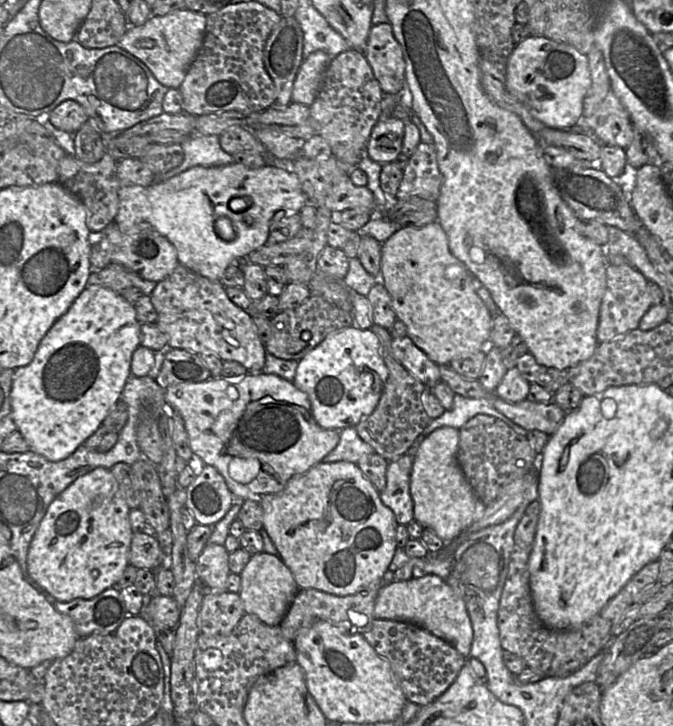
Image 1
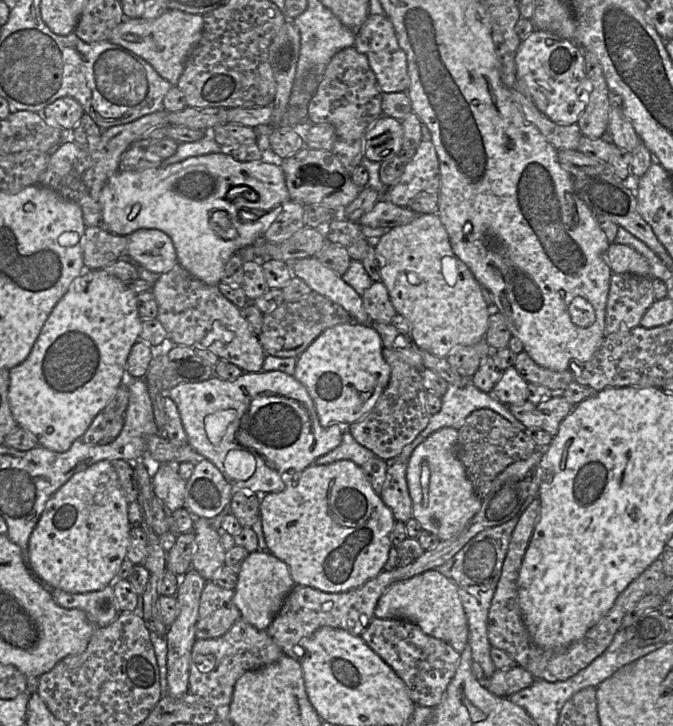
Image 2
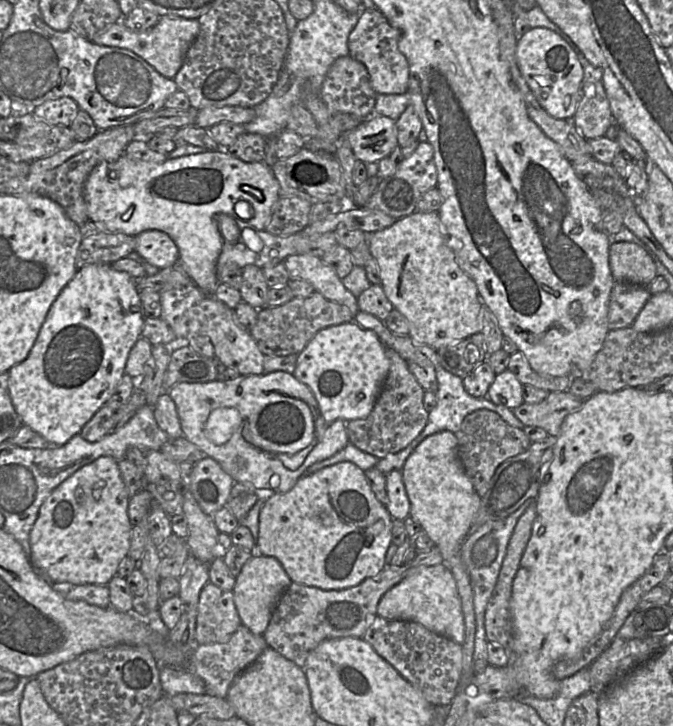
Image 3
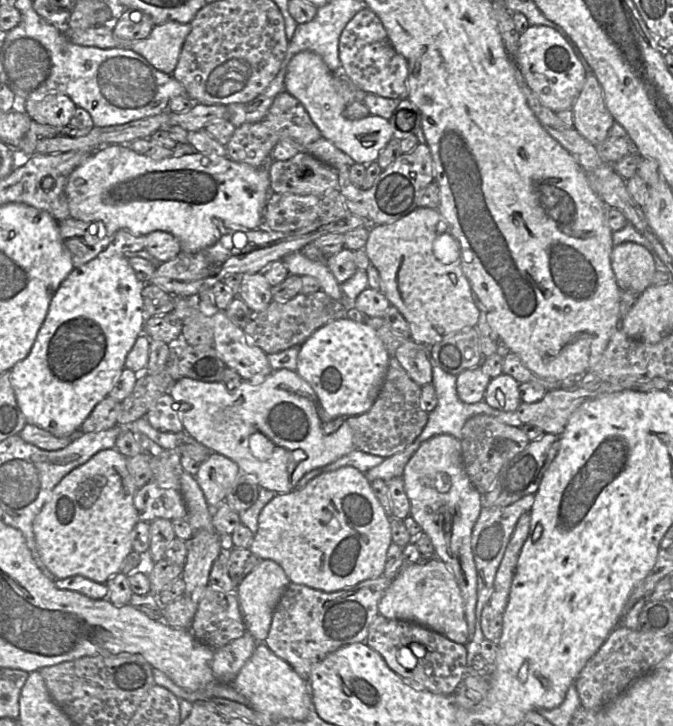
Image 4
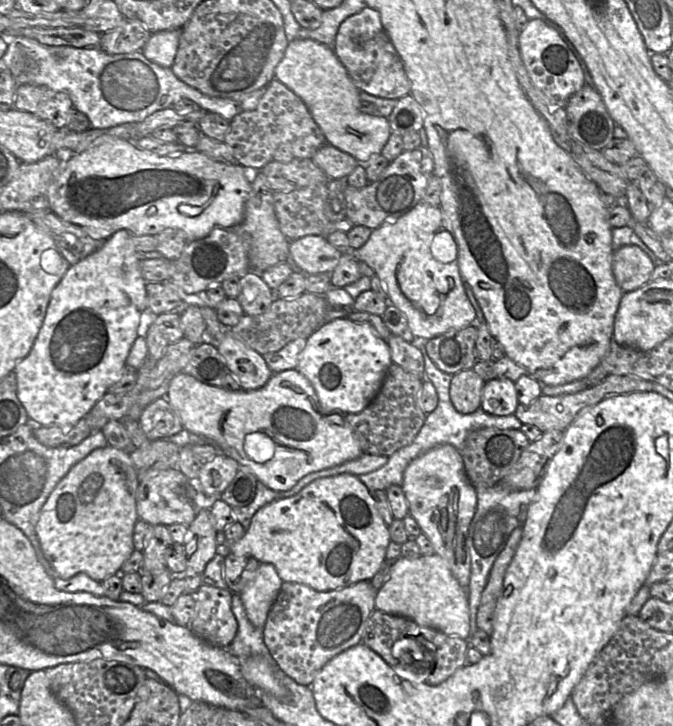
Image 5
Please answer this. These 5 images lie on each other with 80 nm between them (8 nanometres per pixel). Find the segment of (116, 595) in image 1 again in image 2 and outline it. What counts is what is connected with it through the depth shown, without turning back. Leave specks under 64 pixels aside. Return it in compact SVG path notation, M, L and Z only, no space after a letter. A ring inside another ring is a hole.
M38 579L38 583L52 594L55 602L62 608L84 611L97 628L110 625L120 615L113 586L107 586L99 591L71 594L50 586L42 579Z

